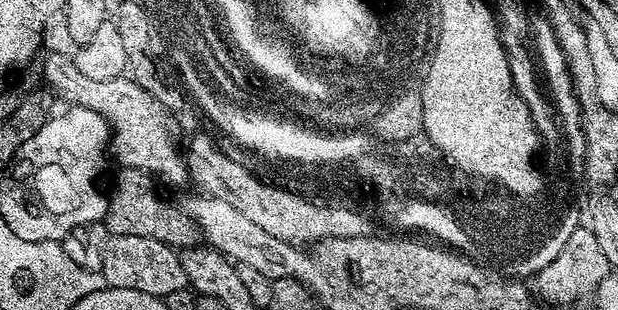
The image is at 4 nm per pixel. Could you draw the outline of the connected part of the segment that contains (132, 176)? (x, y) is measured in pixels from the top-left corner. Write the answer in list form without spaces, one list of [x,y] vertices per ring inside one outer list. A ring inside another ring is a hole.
[[[120,167],[112,179],[112,192],[107,192],[102,227],[108,235],[125,235],[126,237],[150,237],[162,241],[173,249],[187,249],[197,242],[198,231],[180,212],[179,206],[163,203],[156,192],[157,180],[146,171],[136,167]]]

